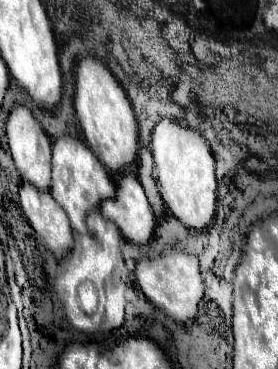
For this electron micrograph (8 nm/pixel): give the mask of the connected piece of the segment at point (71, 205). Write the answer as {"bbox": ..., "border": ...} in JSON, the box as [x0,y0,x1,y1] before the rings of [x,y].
{"bbox":[51,136,115,234],"border":[[[61,136],[53,142],[53,178],[51,180],[53,180],[51,196],[67,212],[71,228],[77,234],[87,234],[87,226],[85,226],[87,214],[99,208],[103,200],[115,196],[115,184],[111,182],[111,176],[107,174],[105,166],[97,160],[97,156],[83,140],[77,140],[71,136]]]}

